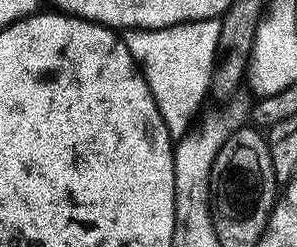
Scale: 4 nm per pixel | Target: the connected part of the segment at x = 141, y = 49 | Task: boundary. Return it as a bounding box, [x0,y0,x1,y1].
[133,18,220,140]

